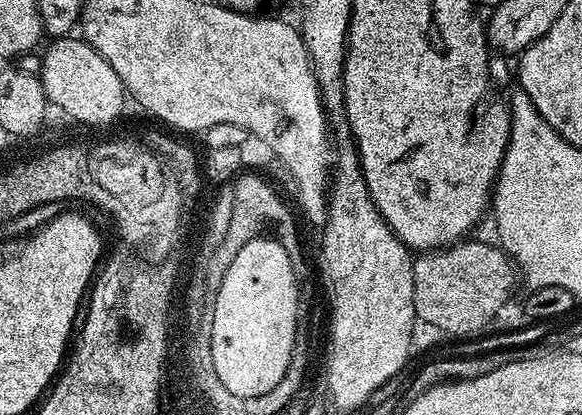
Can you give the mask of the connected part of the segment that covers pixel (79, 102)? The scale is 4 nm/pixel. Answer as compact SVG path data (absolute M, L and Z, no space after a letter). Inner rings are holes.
M75 35L52 40L41 57L39 78L48 102L83 126L109 127L125 109L127 97L120 77L87 41Z

